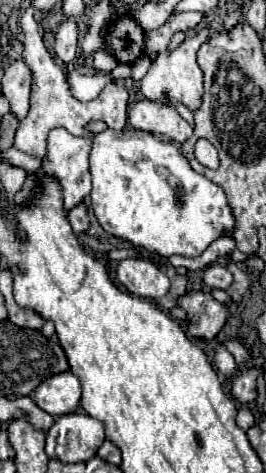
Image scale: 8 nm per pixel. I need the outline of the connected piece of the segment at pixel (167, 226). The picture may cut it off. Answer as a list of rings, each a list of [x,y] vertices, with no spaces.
[[[111,130],[97,134],[93,140],[93,152],[89,156],[91,164],[91,178],[93,178],[93,190],[91,190],[91,206],[95,212],[95,218],[99,226],[115,236],[131,242],[133,246],[145,248],[147,252],[159,254],[159,256],[185,256],[185,258],[197,258],[201,256],[207,246],[221,238],[225,232],[233,234],[235,230],[235,216],[225,202],[223,190],[207,180],[205,176],[197,174],[191,166],[185,154],[171,142],[161,136],[155,136],[151,132],[141,130]]]

